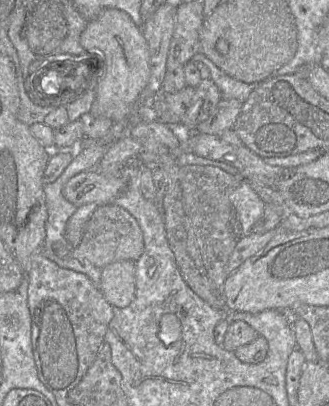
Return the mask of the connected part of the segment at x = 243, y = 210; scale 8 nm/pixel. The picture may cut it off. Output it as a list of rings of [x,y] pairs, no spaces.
[[[243,181],[232,192],[230,202],[233,217],[239,221],[242,235],[251,233],[253,226],[263,214],[265,203],[247,181]]]

